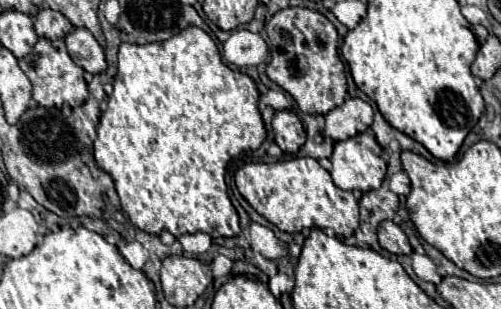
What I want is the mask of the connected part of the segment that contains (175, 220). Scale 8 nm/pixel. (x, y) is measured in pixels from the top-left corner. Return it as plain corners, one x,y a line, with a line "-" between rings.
185,27
165,41
119,47
119,71
97,125
93,153
97,165
113,177
121,207
133,225
151,235
159,235
163,229
175,237
203,231
217,239
239,235
237,211
225,187
225,167
231,157
257,149
265,137
255,81
221,61
215,41
203,29

